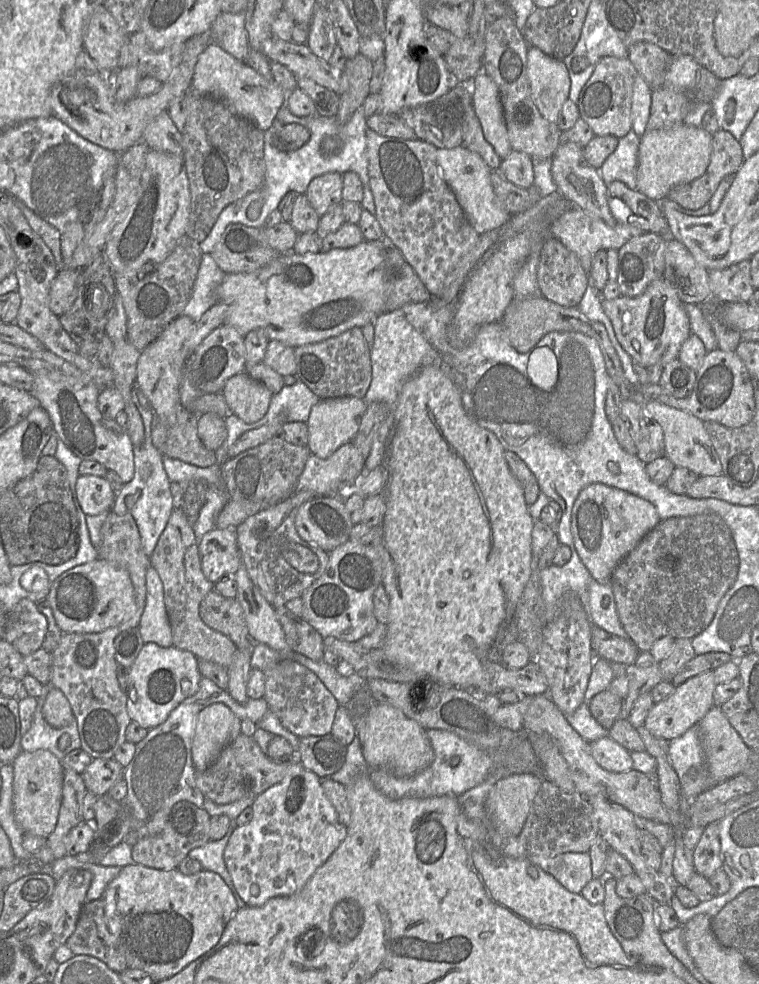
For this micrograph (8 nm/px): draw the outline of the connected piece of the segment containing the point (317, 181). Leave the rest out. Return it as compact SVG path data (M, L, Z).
M326 173L311 180L305 192L311 206L321 217L332 206L342 203L343 175Z

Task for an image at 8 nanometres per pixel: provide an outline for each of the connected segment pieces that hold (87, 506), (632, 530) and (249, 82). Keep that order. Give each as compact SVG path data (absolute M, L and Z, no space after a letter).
M80 475L76 481L77 500L85 515L98 515L109 511L116 493L104 477Z
M593 483L586 486L574 502L571 531L575 549L591 577L607 584L619 562L660 522L657 509L648 500L622 489Z
M215 43L200 54L195 66L191 90L199 95L222 101L234 114L266 131L273 124L280 108L286 104L288 93L273 79L267 79Z

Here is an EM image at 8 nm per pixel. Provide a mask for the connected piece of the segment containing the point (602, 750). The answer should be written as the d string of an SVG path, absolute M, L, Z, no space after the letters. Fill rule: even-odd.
M608 736L590 742L593 758L605 770L626 772L633 769L630 752Z

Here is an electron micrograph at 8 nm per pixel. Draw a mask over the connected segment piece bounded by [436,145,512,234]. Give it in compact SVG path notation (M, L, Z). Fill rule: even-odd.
M462 145L452 149L438 148L436 157L444 180L454 192L469 223L479 234L499 229L509 221L512 215L501 205L493 190L492 169L479 154Z

